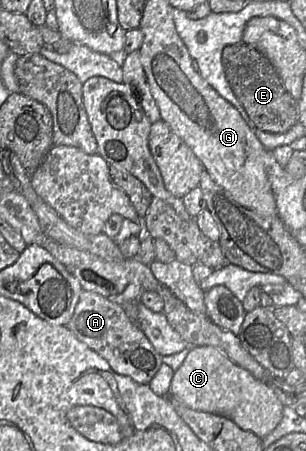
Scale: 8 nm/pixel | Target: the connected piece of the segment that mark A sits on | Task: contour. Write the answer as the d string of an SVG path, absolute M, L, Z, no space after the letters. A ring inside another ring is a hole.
M82 290L66 327L78 340L102 356L114 372L129 376L140 384L150 383L163 364L163 356L127 316L123 306L98 293Z

